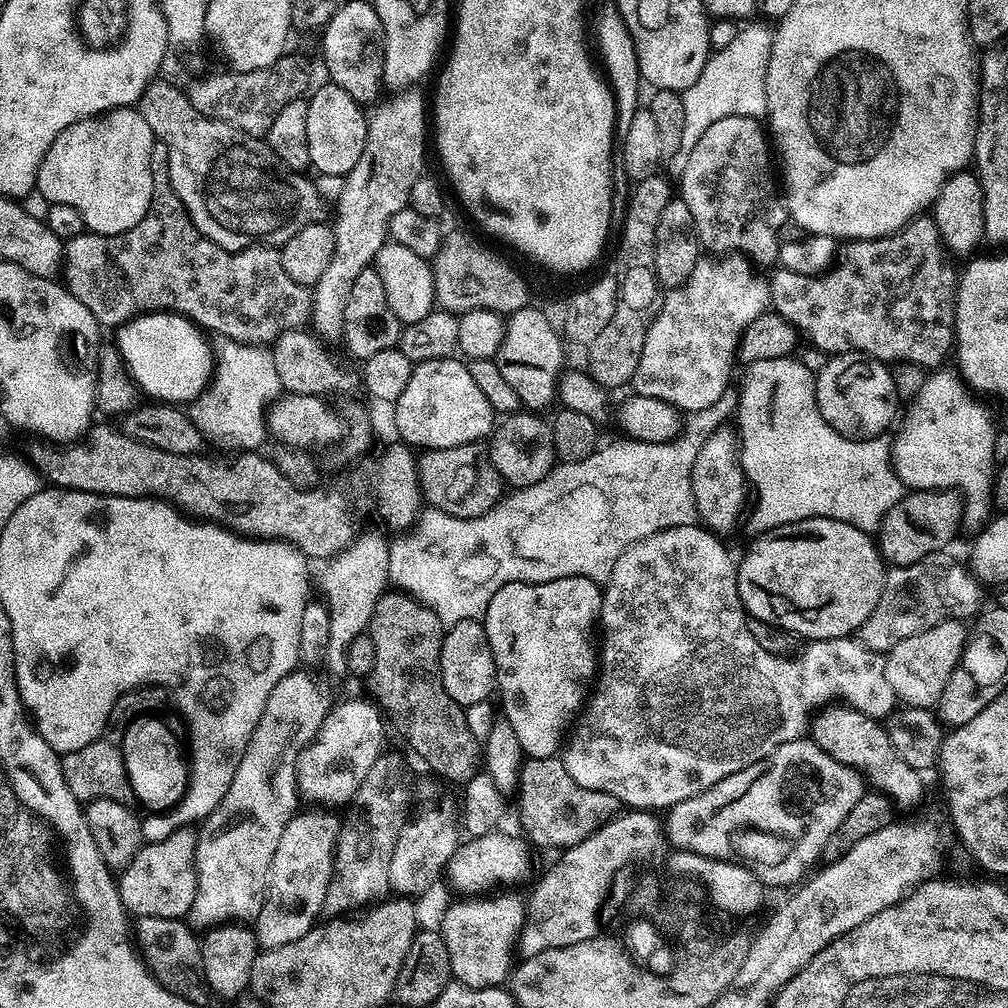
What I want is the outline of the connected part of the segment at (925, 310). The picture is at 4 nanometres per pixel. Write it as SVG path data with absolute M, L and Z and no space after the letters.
M921 214L913 216L907 224L901 226L897 232L892 232L888 236L879 236L873 240L863 238L848 238L839 245L834 257L834 263L828 271L820 273L819 276L807 276L806 274L794 274L776 270L772 280L767 281L768 299L775 315L783 318L790 327L797 333L801 332L814 347L824 354L843 354L845 352L861 352L864 356L873 356L875 360L883 360L885 365L912 364L913 367L921 370L936 370L941 367L944 359L949 359L950 353L954 348L954 333L956 330L956 285L958 283L958 268L952 265L953 257L950 249L940 237L940 231L936 221L931 215Z

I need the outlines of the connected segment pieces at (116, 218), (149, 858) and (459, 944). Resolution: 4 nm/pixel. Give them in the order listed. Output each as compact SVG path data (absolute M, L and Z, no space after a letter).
M135 107L113 108L111 112L101 112L98 116L87 116L86 119L74 122L69 128L62 130L62 134L58 134L58 138L54 138L50 150L46 150L46 154L40 163L35 189L40 191L50 204L74 206L74 210L78 210L78 214L82 214L85 229L89 232L95 232L97 237L107 238L122 234L126 230L138 226L138 222L142 222L142 218L148 213L148 207L152 201L152 175L148 167L150 166L150 150L153 139L150 126L146 126L146 118L142 118L142 114Z
M191 827L179 828L158 842L141 846L118 876L122 906L128 913L136 918L187 917L196 893L196 838Z
M504 890L501 896L480 894L475 898L460 898L444 912L438 931L450 954L452 980L468 988L499 988L511 977L512 955L517 955L520 932L524 929L526 904L514 893Z

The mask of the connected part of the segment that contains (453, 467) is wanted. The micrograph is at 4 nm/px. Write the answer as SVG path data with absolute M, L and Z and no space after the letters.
M483 443L463 444L453 448L430 448L419 457L420 489L433 509L454 518L473 520L486 514L502 499L506 485L494 470L488 449Z

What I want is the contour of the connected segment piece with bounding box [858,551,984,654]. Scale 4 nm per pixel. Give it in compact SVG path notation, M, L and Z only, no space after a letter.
M947 551L935 552L913 564L892 566L885 571L882 598L878 598L874 614L866 618L858 633L865 646L886 654L902 638L914 638L914 634L922 634L922 630L930 630L930 626L938 626L943 620L971 621L981 611L981 581L948 555Z

